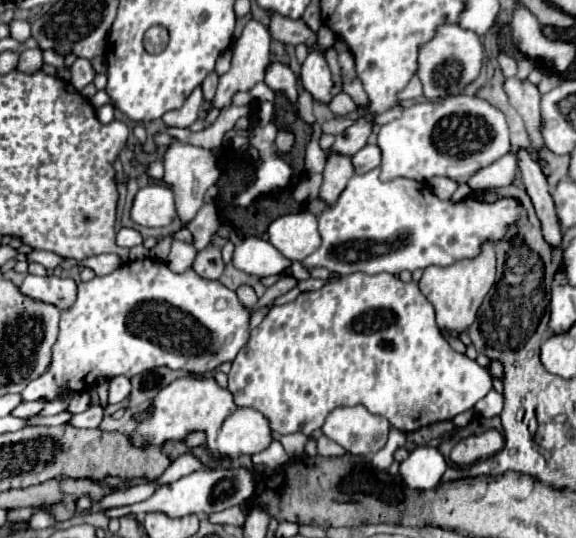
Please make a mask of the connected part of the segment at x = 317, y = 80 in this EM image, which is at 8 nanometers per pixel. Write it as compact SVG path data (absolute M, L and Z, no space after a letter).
M312 50L302 64L300 78L302 78L302 86L314 96L316 102L326 102L330 98L332 74L330 74L324 54Z

